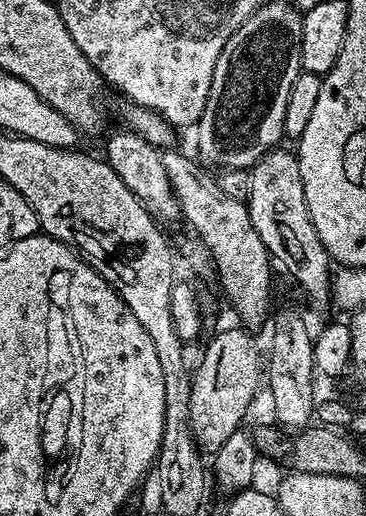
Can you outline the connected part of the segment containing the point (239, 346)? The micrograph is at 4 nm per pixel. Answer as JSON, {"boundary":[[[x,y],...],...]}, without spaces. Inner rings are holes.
{"boundary":[[[236,327],[236,329],[226,329],[220,332],[211,339],[202,355],[202,359],[197,369],[195,367],[193,370],[190,382],[192,385],[192,397],[190,398],[190,432],[193,433],[195,444],[198,446],[199,450],[205,454],[213,455],[214,453],[218,452],[220,446],[224,445],[225,441],[228,441],[228,437],[230,437],[236,430],[241,428],[241,425],[243,424],[241,421],[245,417],[256,395],[256,391],[260,383],[260,355],[253,339],[249,335],[251,334],[247,330],[240,327]]]}

